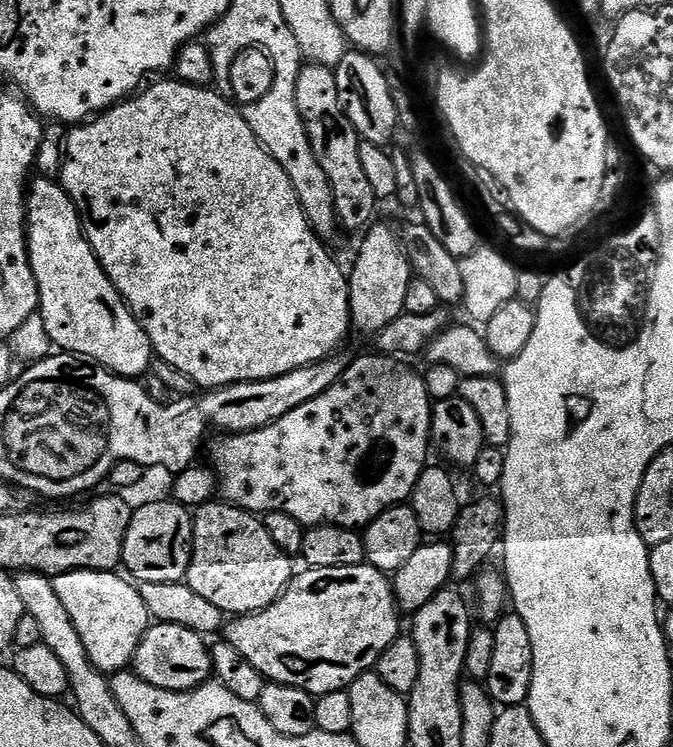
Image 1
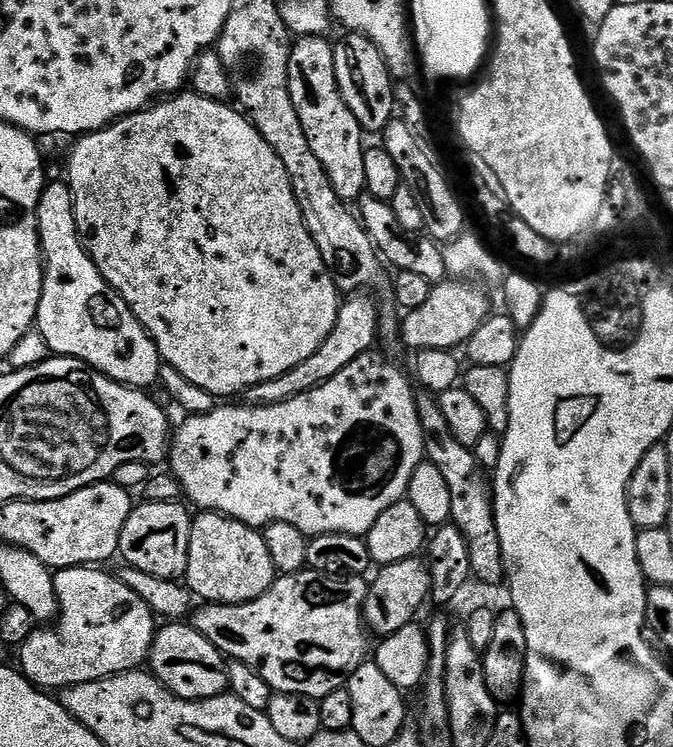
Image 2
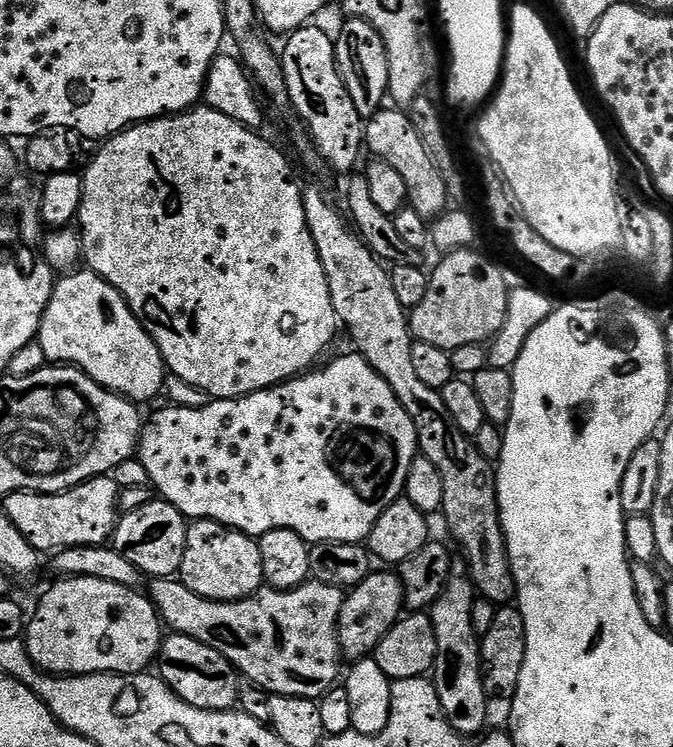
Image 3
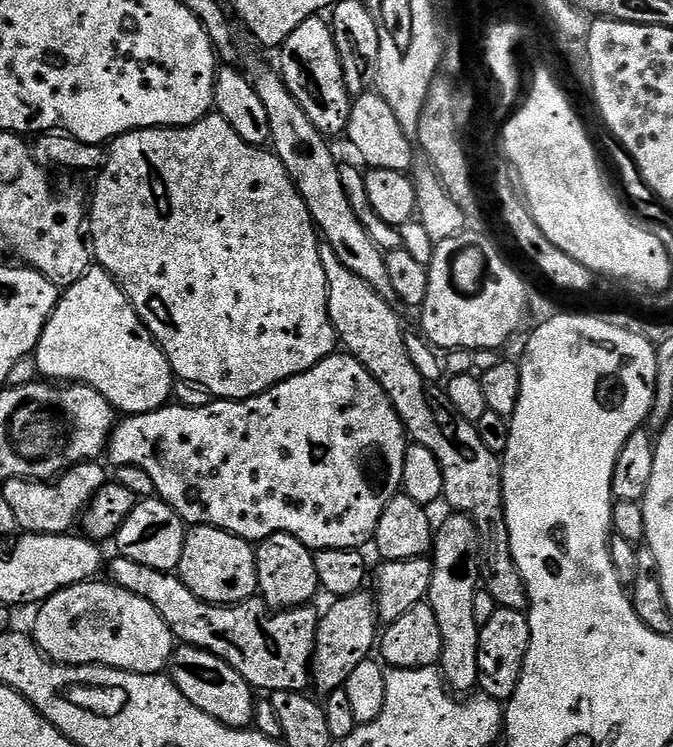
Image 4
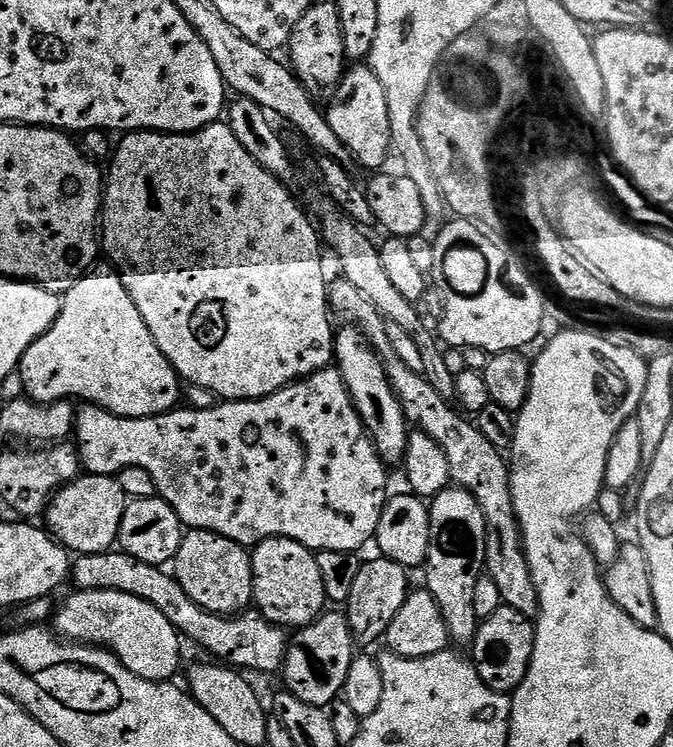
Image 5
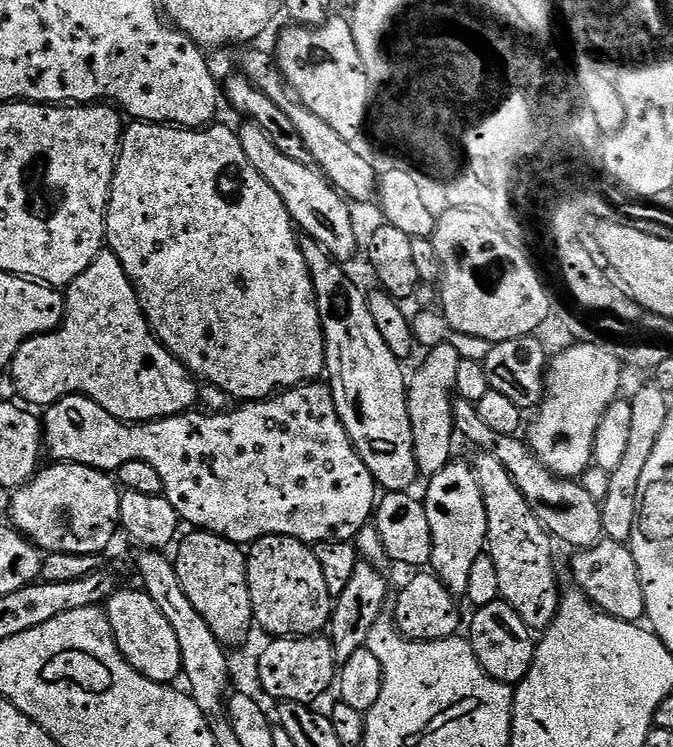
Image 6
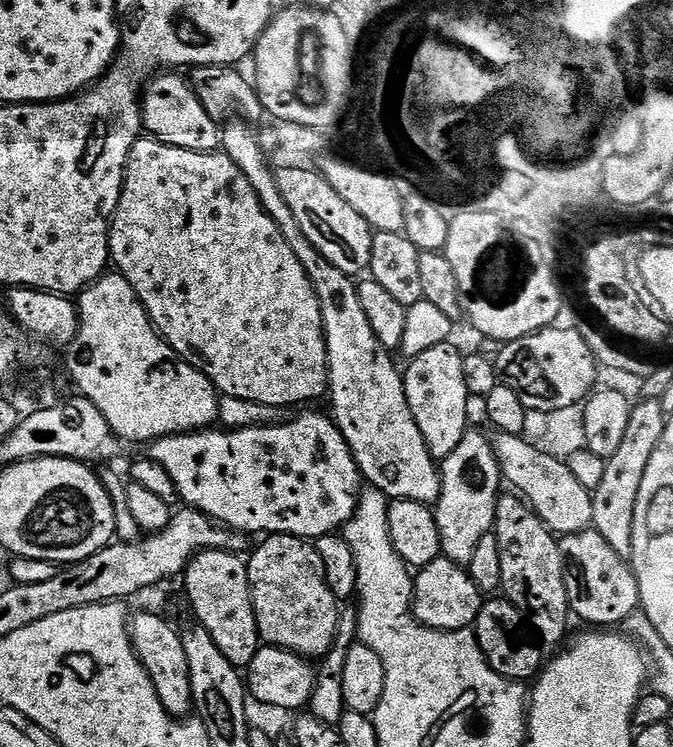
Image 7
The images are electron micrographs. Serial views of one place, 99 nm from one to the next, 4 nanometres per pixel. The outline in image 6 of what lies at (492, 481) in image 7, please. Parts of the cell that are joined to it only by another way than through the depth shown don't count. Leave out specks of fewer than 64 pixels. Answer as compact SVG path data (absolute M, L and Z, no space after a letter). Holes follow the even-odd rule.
M471 463L447 464L427 481L428 493L422 496L426 518L432 535L431 571L457 598L467 597L470 570L480 556L485 555L488 543L486 506L482 502L482 486L478 486L475 467Z

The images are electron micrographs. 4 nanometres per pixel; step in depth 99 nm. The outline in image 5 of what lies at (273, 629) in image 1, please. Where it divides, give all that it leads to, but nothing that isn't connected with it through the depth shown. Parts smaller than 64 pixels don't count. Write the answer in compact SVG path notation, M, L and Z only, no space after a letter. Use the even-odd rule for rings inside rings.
M109 550L98 554L77 555L72 565L70 580L71 583L76 583L75 587L82 592L110 590L122 594L134 594L134 598L142 598L146 602L150 602L150 606L158 606L158 610L162 610L162 614L166 614L166 618L170 618L170 622L176 627L176 631L180 633L181 637L188 639L189 636L198 647L205 648L212 655L209 657L215 658L234 669L248 669L269 674L279 673L283 669L284 655L288 653L290 643L289 633L285 629L280 628L277 624L270 623L265 616L260 615L255 610L249 610L235 616L219 616L213 612L208 612L188 597L186 590L182 590L182 586L176 580L175 575L168 573L167 576L164 572L167 571L163 567L142 562L138 558L126 554L123 550Z

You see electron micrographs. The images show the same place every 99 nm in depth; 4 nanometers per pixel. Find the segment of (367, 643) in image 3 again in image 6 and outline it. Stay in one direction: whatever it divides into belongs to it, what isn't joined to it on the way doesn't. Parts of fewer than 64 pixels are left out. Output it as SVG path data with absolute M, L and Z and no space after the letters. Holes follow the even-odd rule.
M327 635L273 639L261 658L261 682L272 701L315 705L338 680L338 665L331 639Z

